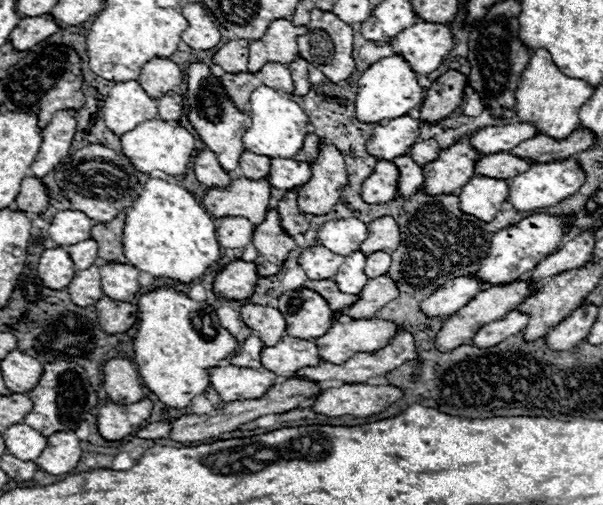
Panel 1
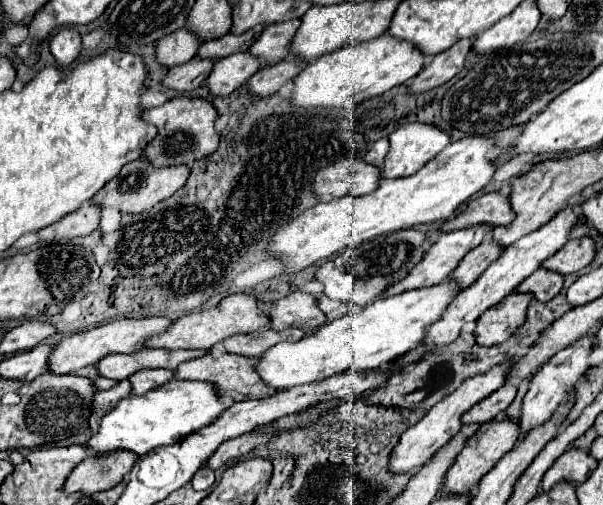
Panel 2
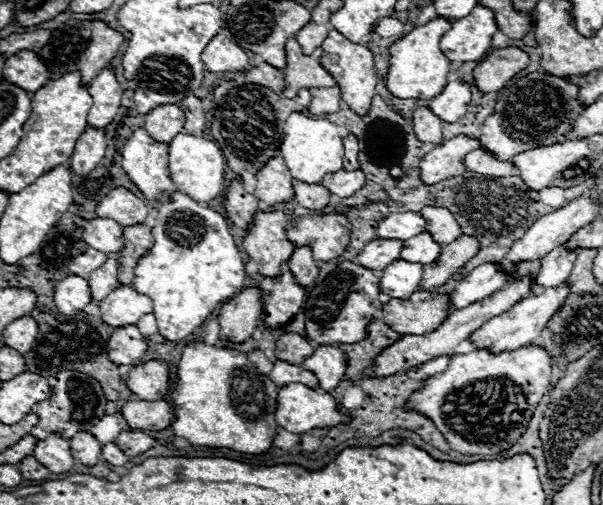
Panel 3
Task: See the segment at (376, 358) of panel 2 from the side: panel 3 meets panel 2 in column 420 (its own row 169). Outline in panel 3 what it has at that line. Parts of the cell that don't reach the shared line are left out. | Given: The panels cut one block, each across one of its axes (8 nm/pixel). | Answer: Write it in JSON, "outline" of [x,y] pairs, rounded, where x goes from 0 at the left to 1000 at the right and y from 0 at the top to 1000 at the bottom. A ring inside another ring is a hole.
{"outline":[[[488,222],[471,242],[471,273],[464,285],[464,309],[471,313],[484,352],[494,352],[507,364],[527,364],[537,345],[567,337],[570,289],[561,269],[561,250],[541,234],[514,234],[507,226]]]}

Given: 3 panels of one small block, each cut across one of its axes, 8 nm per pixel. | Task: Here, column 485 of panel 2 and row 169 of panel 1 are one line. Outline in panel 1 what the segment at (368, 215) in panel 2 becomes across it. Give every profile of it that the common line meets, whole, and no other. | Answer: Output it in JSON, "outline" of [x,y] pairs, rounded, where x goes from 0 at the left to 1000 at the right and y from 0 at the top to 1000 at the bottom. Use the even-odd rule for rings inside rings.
{"outline":[[[245,238],[232,246],[226,257],[199,269],[199,277],[202,277],[206,305],[219,317],[229,341],[269,337],[282,349],[302,349],[308,341],[325,285],[325,273],[308,253],[285,250],[282,242],[272,242],[272,238]]]}

